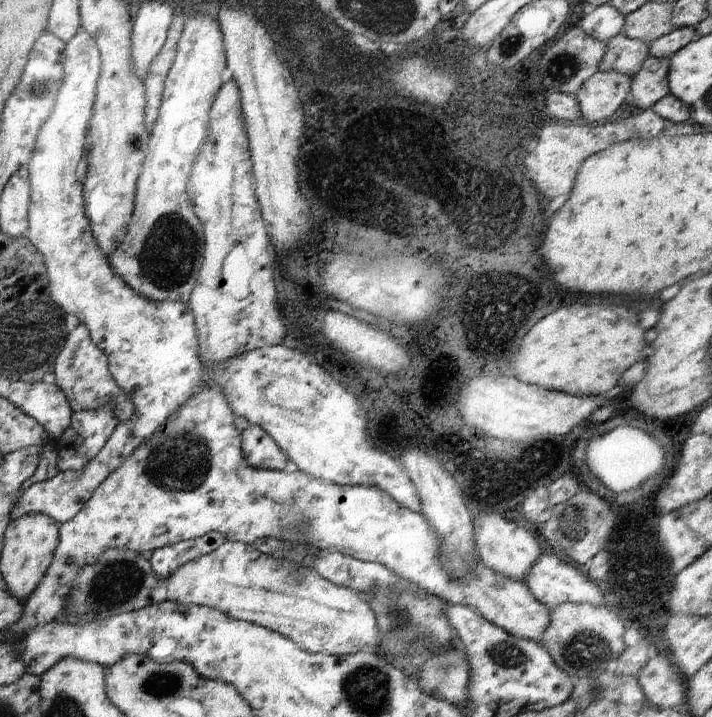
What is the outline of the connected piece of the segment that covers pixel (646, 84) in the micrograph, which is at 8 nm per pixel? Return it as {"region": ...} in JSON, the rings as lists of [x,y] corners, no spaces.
{"region":[[[648,56],[640,71],[632,77],[630,99],[632,106],[642,110],[652,109],[652,106],[670,95],[668,85],[669,58]]]}

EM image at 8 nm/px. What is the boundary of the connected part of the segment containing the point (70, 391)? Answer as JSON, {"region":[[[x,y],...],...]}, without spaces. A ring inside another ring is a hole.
{"region":[[[80,323],[74,330],[67,332],[67,340],[61,352],[57,355],[53,373],[56,376],[56,385],[69,402],[73,412],[80,410],[94,410],[101,408],[103,398],[116,400],[118,408],[118,420],[128,422],[134,414],[136,408],[126,396],[126,392],[116,385],[110,370],[108,369],[108,358],[92,343],[90,334],[84,324]]]}

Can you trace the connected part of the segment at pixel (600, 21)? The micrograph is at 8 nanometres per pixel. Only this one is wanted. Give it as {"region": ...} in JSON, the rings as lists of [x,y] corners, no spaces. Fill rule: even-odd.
{"region":[[[610,4],[598,6],[588,15],[580,14],[580,22],[578,22],[579,28],[588,36],[604,42],[621,34],[624,24],[625,15]]]}

